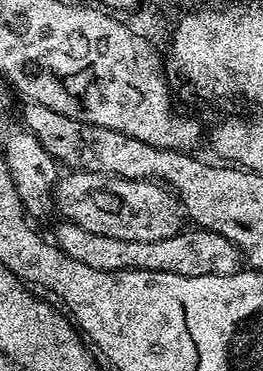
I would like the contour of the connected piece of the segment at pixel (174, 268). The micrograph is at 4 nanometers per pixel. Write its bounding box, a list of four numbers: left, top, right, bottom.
[51,221,243,277]

